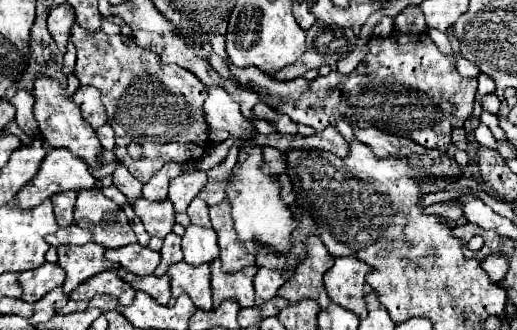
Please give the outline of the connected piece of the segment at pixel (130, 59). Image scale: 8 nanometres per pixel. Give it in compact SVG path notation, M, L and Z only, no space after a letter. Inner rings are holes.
M73 24L71 42L77 48L75 76L79 78L81 84L95 86L101 90L101 100L107 110L107 120L115 130L115 156L129 168L133 178L145 184L157 170L163 168L165 162L197 160L207 152L209 126L205 124L205 118L203 118L203 100L207 96L207 90L201 84L201 80L197 80L197 76L193 76L185 68L163 64L153 50L137 46L131 38L123 40L121 34L107 36L105 32L99 32L99 30L85 32L85 28L81 28L79 24ZM131 140L143 146L143 156L139 160L133 160L125 150Z

